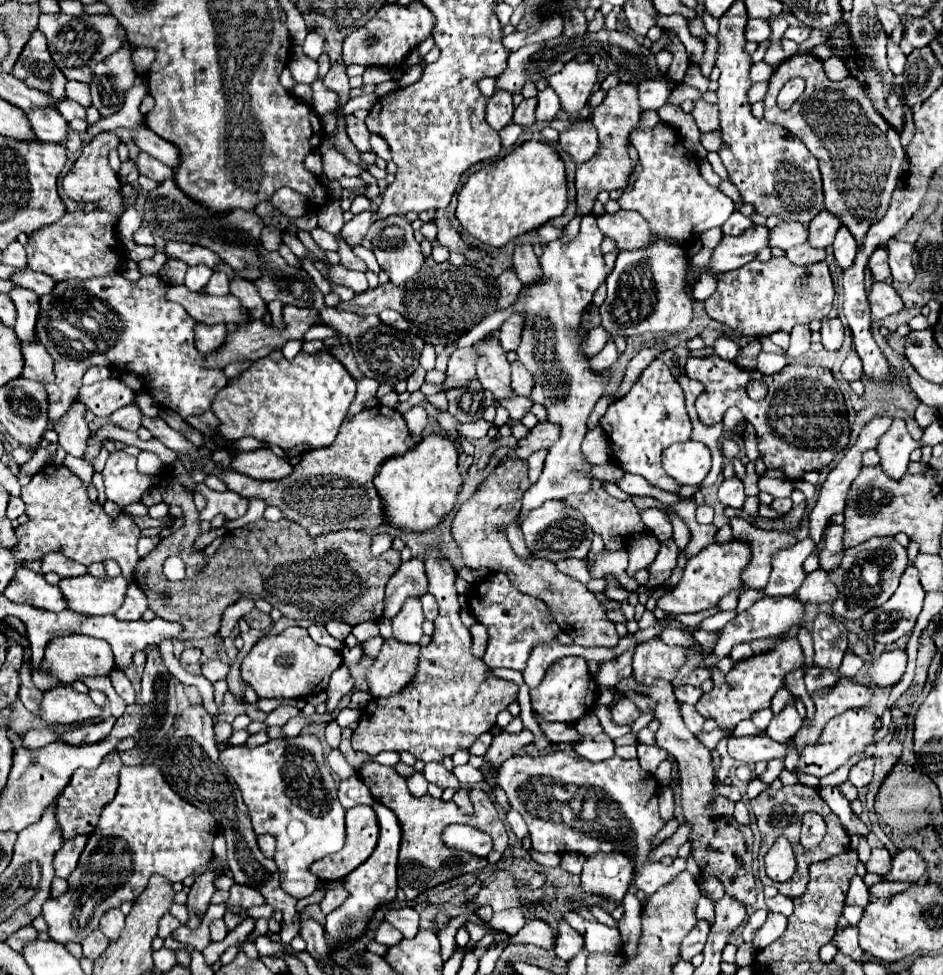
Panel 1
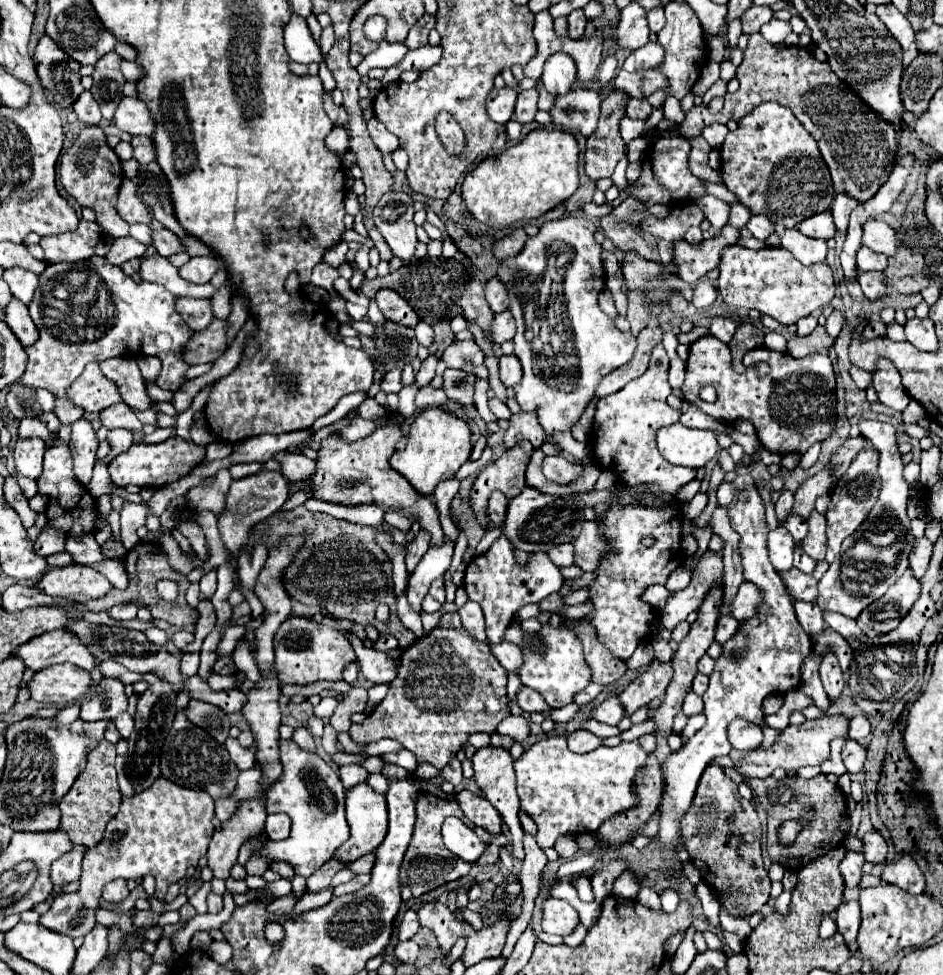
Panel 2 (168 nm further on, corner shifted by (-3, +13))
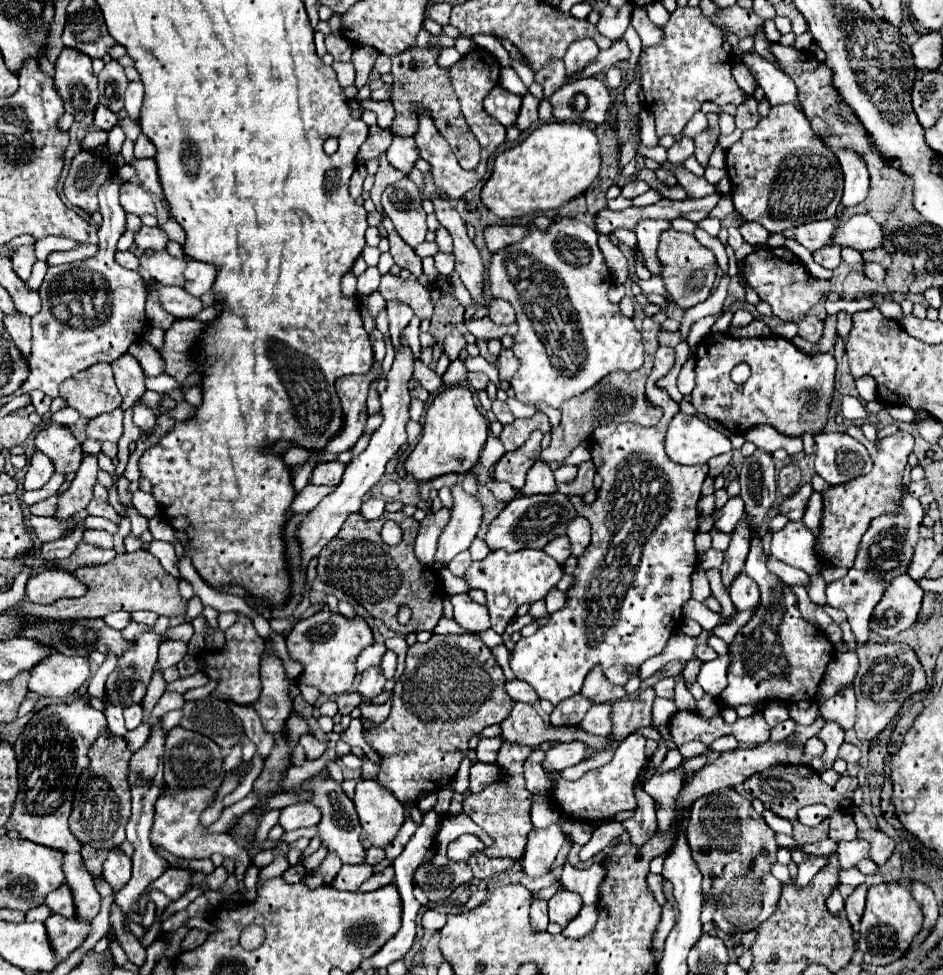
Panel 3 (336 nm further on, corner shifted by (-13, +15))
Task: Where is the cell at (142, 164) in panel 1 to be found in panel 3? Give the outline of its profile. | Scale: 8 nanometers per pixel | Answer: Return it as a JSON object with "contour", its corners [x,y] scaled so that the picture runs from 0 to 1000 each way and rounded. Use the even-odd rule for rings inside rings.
{"contour":[[[147,137],[145,146],[143,146],[143,162],[164,162],[164,150],[162,146],[154,139],[154,137]]]}

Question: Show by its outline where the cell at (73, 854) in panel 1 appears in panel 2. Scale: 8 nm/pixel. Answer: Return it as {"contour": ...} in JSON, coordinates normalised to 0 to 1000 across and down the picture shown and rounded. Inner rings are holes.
{"contour":[[[77,868],[75,874],[67,876],[67,880],[60,880],[54,888],[54,903],[56,903],[56,917],[65,915],[65,909],[77,903],[84,903],[86,898],[86,882],[90,876],[90,868]]]}

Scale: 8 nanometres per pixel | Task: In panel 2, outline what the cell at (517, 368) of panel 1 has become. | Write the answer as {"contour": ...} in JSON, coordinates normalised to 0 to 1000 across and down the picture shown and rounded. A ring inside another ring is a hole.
{"contour":[[[546,363],[531,365],[531,369],[529,369],[529,386],[531,386],[531,392],[538,398],[546,398],[550,394],[550,388],[555,386],[555,379],[552,379],[550,367],[546,367]]]}

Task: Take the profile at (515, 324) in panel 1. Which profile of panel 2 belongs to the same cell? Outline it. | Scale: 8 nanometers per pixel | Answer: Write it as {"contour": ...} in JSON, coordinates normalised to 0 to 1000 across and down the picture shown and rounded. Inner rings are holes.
{"contour":[[[536,318],[533,322],[527,322],[521,334],[521,345],[525,351],[536,351],[546,345],[546,326],[542,326],[542,320]]]}

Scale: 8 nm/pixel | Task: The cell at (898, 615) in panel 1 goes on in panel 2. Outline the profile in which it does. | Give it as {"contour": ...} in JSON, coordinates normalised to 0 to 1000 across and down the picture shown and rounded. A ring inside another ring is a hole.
{"contour":[[[962,585],[932,617],[926,617],[911,630],[911,638],[930,650],[941,650],[962,632],[962,626],[972,617],[977,607],[977,597]]]}

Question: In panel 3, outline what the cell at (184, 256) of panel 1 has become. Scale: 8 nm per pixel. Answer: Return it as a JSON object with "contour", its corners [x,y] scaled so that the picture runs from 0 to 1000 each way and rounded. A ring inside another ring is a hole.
{"contour":[[[150,232],[147,238],[143,240],[143,252],[147,258],[154,258],[154,256],[175,256],[175,250],[177,250],[177,240],[171,238],[166,232],[164,234],[158,234],[158,232]]]}

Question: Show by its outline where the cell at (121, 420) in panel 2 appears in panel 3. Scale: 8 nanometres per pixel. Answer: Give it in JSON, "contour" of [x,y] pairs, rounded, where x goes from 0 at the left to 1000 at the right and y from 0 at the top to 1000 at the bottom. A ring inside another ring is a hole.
{"contour":[[[124,418],[122,423],[116,425],[107,425],[99,431],[94,431],[90,447],[97,451],[118,451],[118,453],[126,453],[130,445],[130,421]]]}

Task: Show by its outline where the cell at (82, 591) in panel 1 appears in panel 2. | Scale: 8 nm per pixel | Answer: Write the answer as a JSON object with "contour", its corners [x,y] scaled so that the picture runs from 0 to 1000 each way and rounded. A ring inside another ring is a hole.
{"contour":[[[73,578],[67,583],[50,585],[50,589],[41,595],[39,603],[52,611],[77,617],[94,617],[109,613],[122,601],[101,583],[88,578]]]}

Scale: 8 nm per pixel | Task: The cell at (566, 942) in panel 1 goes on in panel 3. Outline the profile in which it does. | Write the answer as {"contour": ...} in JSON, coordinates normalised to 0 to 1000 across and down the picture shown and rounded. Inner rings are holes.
{"contour":[[[593,913],[586,921],[582,921],[582,944],[599,952],[614,937],[616,929],[616,919],[612,919],[610,915]]]}

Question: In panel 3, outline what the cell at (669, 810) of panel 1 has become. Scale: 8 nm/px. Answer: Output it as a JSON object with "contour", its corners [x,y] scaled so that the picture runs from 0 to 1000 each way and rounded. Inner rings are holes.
{"contour":[[[639,843],[627,857],[627,862],[616,870],[616,882],[625,882],[637,872],[642,872],[652,859],[656,859],[663,853],[663,849],[656,843]]]}

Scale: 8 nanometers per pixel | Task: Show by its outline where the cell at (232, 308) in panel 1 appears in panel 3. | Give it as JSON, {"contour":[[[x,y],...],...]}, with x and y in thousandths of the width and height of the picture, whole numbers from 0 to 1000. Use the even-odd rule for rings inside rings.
{"contour":[[[162,258],[162,261],[150,261],[147,271],[171,291],[179,293],[194,293],[194,277],[198,273],[196,267],[183,265],[177,258]]]}

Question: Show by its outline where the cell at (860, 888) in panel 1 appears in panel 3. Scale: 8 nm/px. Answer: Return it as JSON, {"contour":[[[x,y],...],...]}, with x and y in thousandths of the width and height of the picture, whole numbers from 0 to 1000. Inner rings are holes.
{"contour":[[[902,862],[902,864],[888,864],[888,880],[892,890],[905,890],[911,882],[922,878],[922,864],[917,862]]]}

